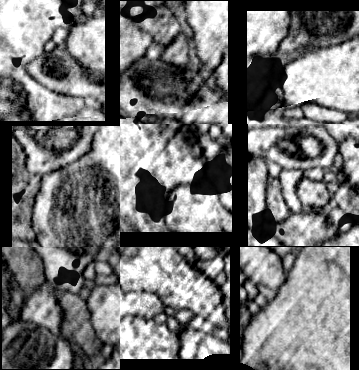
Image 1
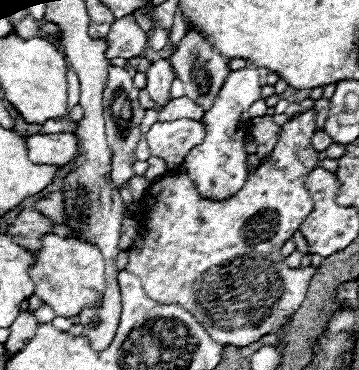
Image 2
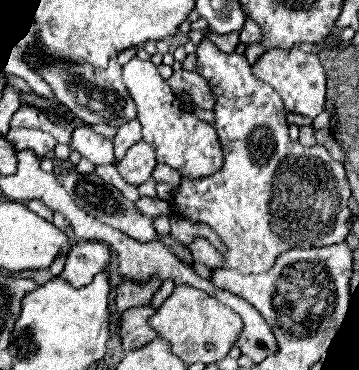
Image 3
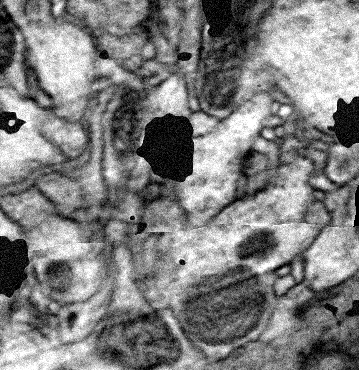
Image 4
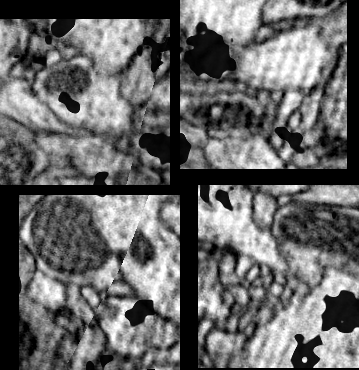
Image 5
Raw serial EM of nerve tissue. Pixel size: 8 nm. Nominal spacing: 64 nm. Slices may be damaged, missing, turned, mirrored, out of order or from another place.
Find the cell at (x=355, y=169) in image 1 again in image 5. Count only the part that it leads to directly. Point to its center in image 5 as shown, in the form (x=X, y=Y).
(x=305, y=158)

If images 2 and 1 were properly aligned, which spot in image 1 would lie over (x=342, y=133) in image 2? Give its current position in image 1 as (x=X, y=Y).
(x=187, y=342)

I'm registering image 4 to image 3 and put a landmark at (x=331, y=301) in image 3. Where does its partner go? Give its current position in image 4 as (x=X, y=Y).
(x=138, y=367)

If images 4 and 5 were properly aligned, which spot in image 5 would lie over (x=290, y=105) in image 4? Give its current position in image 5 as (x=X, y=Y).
(x=282, y=295)

